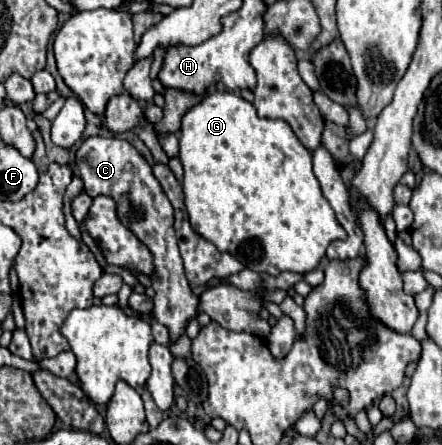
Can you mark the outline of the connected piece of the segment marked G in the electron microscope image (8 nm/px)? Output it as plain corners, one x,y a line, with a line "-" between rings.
210,92
184,114
180,160
184,166
184,204
194,232
210,240
220,252
230,252
242,264
250,264
246,268
254,272
270,276
286,270
306,274
320,264
332,240
346,238
312,172
310,150
296,138
290,124
258,118
256,108
236,92

